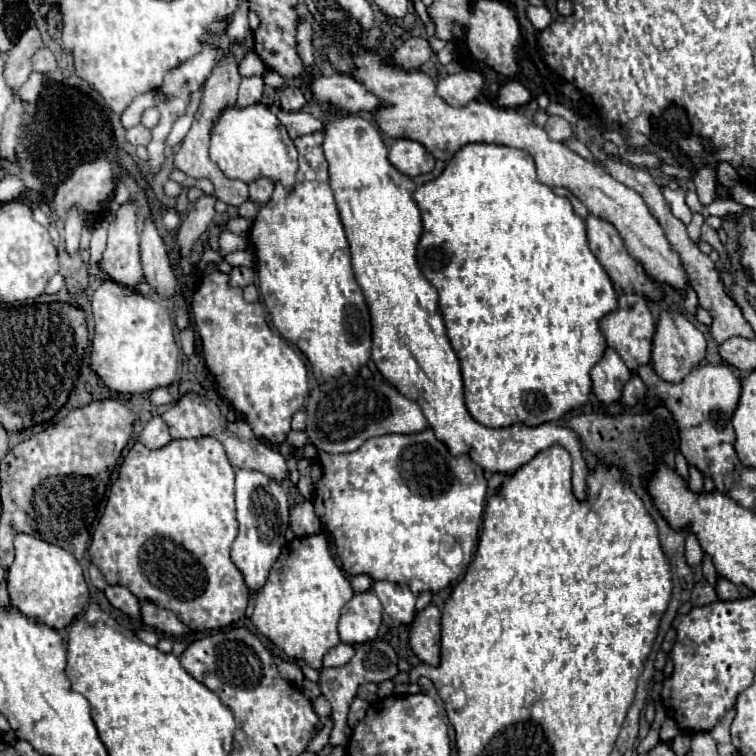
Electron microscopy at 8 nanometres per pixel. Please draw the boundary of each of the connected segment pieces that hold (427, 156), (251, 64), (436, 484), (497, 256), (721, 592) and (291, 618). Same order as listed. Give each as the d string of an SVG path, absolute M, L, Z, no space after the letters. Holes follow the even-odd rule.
M400 138L392 144L390 162L406 176L414 178L418 174L428 174L434 170L434 156L420 144L408 138Z
M254 52L246 54L246 58L242 58L242 62L238 62L238 72L242 76L260 76L264 72L264 68L266 66L262 64L262 60Z
M432 428L410 436L376 436L366 440L362 448L352 454L330 456L320 452L318 460L324 474L314 498L314 510L332 536L336 556L350 576L366 574L372 580L398 582L418 596L422 592L438 594L466 570L478 544L478 528L486 504L486 480L482 468L466 454L452 456L444 442L434 436ZM444 538L454 538L464 552L464 560L454 568L446 566L438 556Z
M466 144L466 146L462 146L454 154L454 158L446 164L446 168L442 170L442 174L438 178L416 188L414 200L420 208L422 224L424 224L424 230L422 230L418 248L416 248L416 252L420 252L418 266L422 270L422 274L426 276L426 280L438 290L438 306L440 306L440 312L442 312L442 318L446 324L450 344L460 360L466 408L472 414L472 418L490 428L512 426L514 422L524 422L528 426L540 426L544 422L560 420L572 408L586 404L586 400L592 392L590 370L602 358L602 354L606 350L606 342L598 330L598 322L602 316L606 316L608 312L612 312L618 306L618 300L616 300L616 292L614 292L610 278L606 276L604 268L600 266L600 262L588 248L584 220L572 212L570 202L562 196L556 196L552 192L552 188L548 188L536 180L534 160L524 150L500 146L500 144Z
M720 578L720 580L718 580L716 592L718 592L718 598L720 598L720 600L740 600L740 598L748 598L748 596L754 594L754 592L748 590L746 586L736 586L736 584L732 584L732 582L726 580L726 578Z
M300 536L282 548L266 586L256 598L250 620L288 658L304 660L314 670L320 670L324 654L340 642L336 628L340 610L352 596L354 590L336 566L326 536Z

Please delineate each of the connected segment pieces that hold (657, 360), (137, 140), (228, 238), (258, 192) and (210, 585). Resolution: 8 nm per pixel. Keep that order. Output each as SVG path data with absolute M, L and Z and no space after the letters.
M672 310L662 312L658 326L656 326L654 348L652 348L652 362L654 362L656 374L666 382L678 384L684 380L686 374L690 374L690 370L694 370L696 366L704 362L704 356L706 356L704 334L692 322L688 322L682 314L672 312Z
M134 126L134 128L130 128L128 132L126 132L126 140L128 142L132 142L134 146L138 146L138 144L148 144L150 142L150 132L144 128L144 126Z
M226 228L222 230L220 234L220 254L228 254L228 252L234 252L234 250L244 250L246 248L246 238L242 236L236 236L232 232L228 232Z
M260 178L250 184L250 200L258 206L264 206L272 198L272 192L274 192L274 182L266 178Z
M206 436L206 438L190 438L190 440L172 440L160 450L150 450L142 446L140 442L136 442L132 444L124 462L120 464L118 478L112 482L110 496L108 496L104 514L94 530L88 554L90 554L92 564L102 572L106 584L126 586L138 600L148 600L148 602L154 602L156 606L172 610L190 630L206 632L206 630L220 630L238 622L244 616L246 606L248 606L248 594L246 594L248 588L244 584L240 570L230 560L230 546L236 540L236 536L238 536L238 520L236 520L236 504L234 504L234 468L224 452L224 446L216 438Z

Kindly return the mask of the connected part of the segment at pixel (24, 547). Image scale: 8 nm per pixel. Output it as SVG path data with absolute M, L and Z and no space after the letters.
M18 534L14 546L16 558L8 568L6 578L12 606L26 614L26 618L34 618L36 622L42 622L54 630L66 628L76 616L82 614L90 598L78 560L64 548L28 534Z

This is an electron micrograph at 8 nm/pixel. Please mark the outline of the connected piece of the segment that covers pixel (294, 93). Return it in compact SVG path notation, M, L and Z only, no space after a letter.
M288 86L282 90L282 96L280 96L280 106L284 112L294 112L294 110L300 110L302 106L306 104L304 100L304 94L300 92L300 88L294 88L294 86Z

